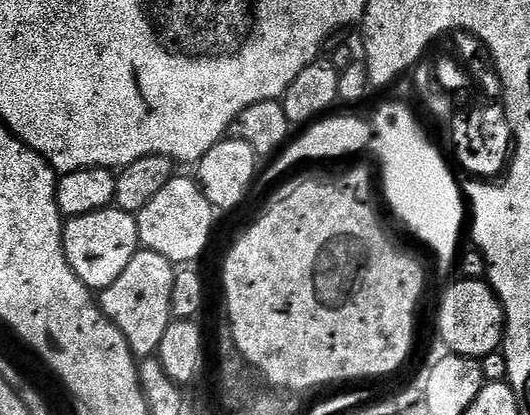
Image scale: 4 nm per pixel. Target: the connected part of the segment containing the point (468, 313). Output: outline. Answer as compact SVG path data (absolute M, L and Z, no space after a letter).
M459 279L447 289L439 305L439 333L446 347L462 357L481 359L496 352L503 344L503 304L495 296L486 280Z

